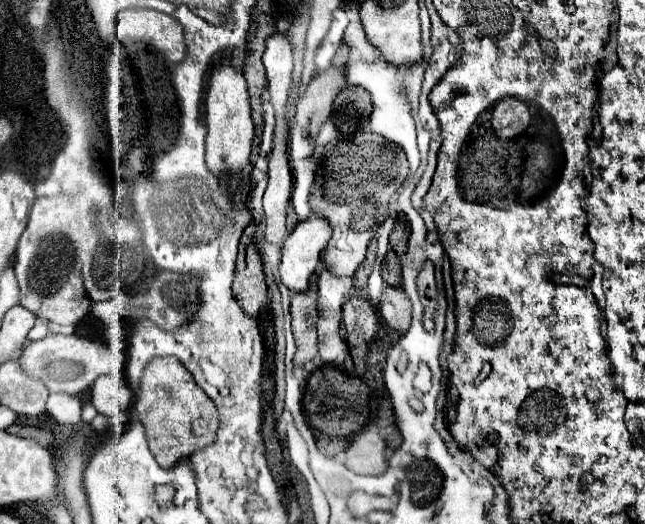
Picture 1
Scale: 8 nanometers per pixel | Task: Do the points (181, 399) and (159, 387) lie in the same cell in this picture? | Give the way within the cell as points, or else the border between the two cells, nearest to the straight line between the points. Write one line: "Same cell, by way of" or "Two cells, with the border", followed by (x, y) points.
Same cell, by way of (175, 386)

